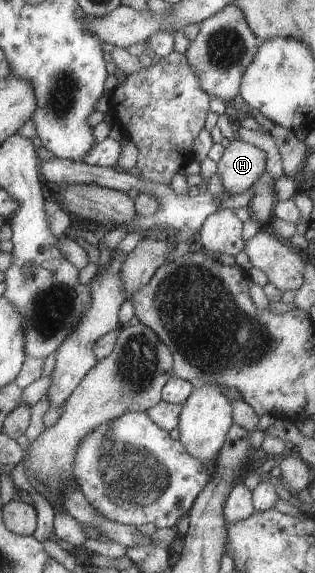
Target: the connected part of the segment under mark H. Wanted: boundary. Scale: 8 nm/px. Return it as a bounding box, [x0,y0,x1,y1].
[217,139,267,196]

